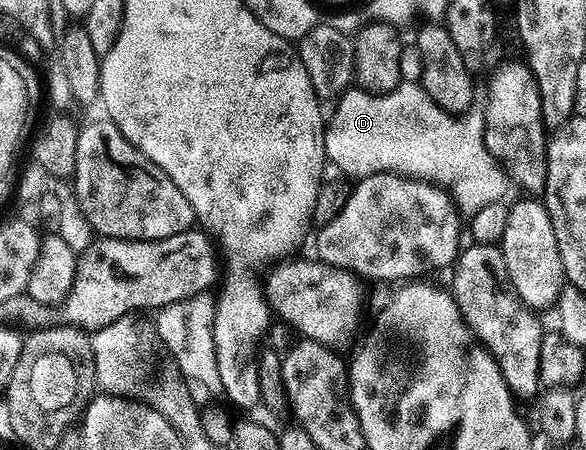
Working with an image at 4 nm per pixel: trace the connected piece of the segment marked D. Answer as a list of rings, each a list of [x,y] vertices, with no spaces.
[[[400,83],[395,90],[376,93],[353,86],[337,97],[337,109],[325,125],[325,158],[345,178],[395,172],[430,180],[444,188],[462,213],[471,214],[508,197],[511,181],[484,142],[484,123],[473,114],[443,110],[420,83]]]

